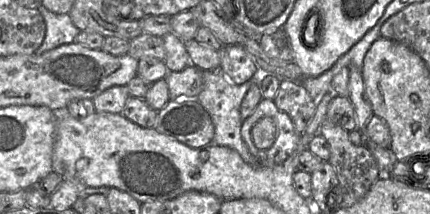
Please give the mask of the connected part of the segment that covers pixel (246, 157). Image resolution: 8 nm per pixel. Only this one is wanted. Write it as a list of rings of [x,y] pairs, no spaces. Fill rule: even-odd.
[[[203,70],[202,80],[203,88],[197,97],[199,103],[209,113],[214,125],[213,144],[226,146],[236,150],[241,158],[248,164],[260,165],[256,158],[250,153],[247,145],[241,136],[242,119],[240,115],[240,106],[244,96],[253,83],[259,83],[260,77],[251,79],[243,84],[237,85],[230,82],[220,70]]]

